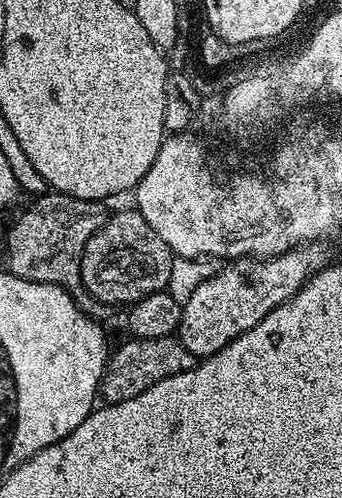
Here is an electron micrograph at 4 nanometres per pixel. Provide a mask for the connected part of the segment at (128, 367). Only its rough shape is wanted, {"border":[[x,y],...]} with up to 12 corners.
{"border":[[176,336],[129,337],[109,353],[98,394],[134,400],[198,361]]}

